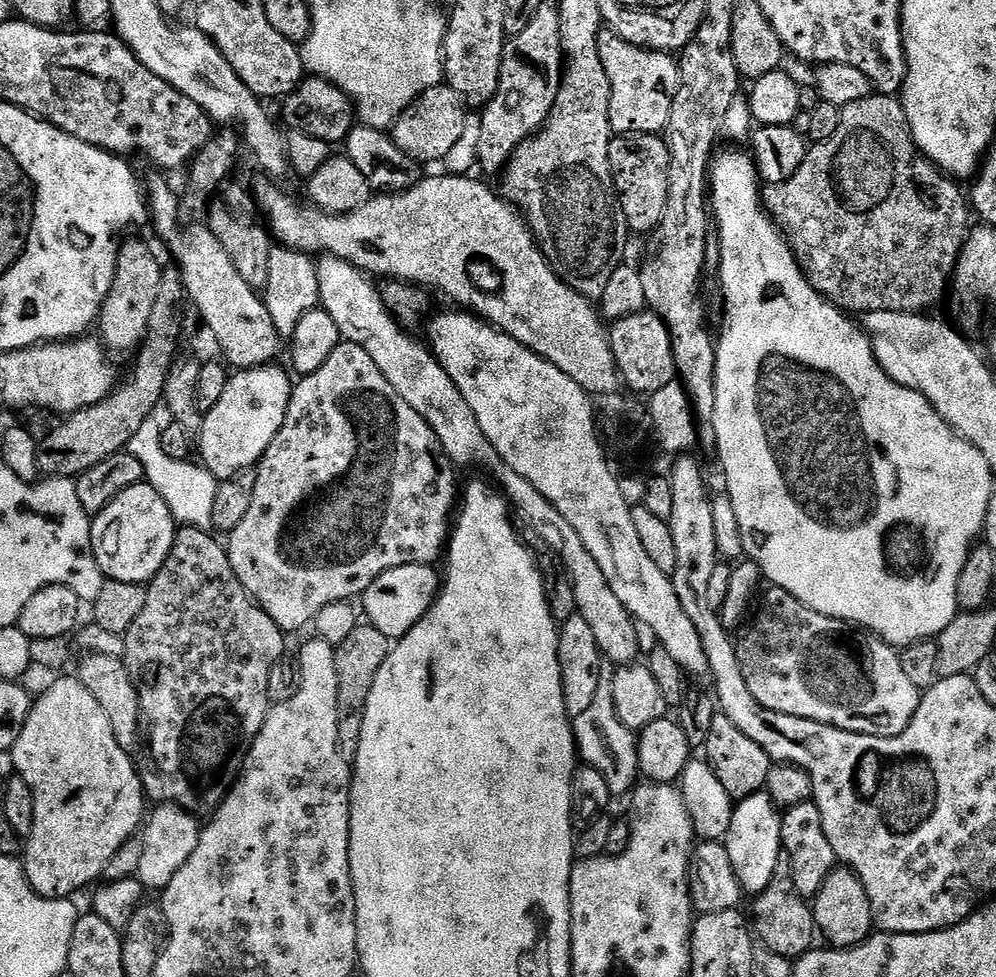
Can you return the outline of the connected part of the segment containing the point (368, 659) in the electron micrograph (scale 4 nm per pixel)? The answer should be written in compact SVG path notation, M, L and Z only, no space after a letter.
M364 622L354 630L354 634L350 634L350 638L346 638L346 642L335 645L335 649L338 666L338 742L342 758L346 759L358 754L366 702L370 698L374 678L378 678L378 670L382 670L382 662L386 662L388 657L390 641L382 630Z

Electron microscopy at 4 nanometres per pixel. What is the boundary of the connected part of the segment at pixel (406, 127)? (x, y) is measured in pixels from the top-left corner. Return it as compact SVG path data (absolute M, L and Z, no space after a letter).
M441 82L426 90L396 119L390 129L391 138L400 150L416 161L444 160L464 136L464 111L464 100L447 83Z

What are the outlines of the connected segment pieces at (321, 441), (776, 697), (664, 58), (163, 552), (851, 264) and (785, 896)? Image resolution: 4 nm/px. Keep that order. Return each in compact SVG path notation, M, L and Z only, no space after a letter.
M342 342L326 358L322 370L297 379L292 389L292 397L286 410L286 418L274 434L274 442L264 451L264 456L255 465L257 481L250 508L226 540L230 566L238 576L238 582L251 594L252 599L260 605L270 618L285 634L296 632L313 623L322 606L330 606L330 602L351 601L363 597L365 590L386 570L394 570L398 566L414 566L415 564L435 565L443 557L450 535L450 525L454 520L454 509L458 504L458 488L456 492L457 465L446 454L442 442L438 442L438 434L408 402L386 382L386 374L374 366L374 358L362 350L362 346Z
M775 586L767 589L769 592L763 593L764 605L760 608L760 613L756 617L751 617L750 623L747 625L748 633L744 637L739 637L736 645L736 653L738 654L738 662L742 666L742 678L746 678L746 686L750 686L750 694L754 694L754 698L758 698L758 702L762 706L766 706L766 710L774 710L778 714L790 714L794 718L806 718L814 722L822 722L823 724L833 724L838 730L846 730L854 734L862 734L863 736L897 736L902 734L902 730L906 730L906 726L910 726L910 722L914 718L914 714L920 705L921 689L914 686L914 682L910 682L910 678L906 678L906 673L902 670L902 662L900 661L900 652L891 644L884 643L883 640L869 634L864 630L849 630L850 625L847 620L835 620L829 616L823 616L822 613L816 612L810 606L803 604L798 598L794 598L786 590Z
M612 38L612 41L601 43L600 53L602 54L602 66L606 66L606 78L612 80L610 90L610 126L616 134L660 134L670 118L672 103L676 97L676 89L670 83L667 84L659 76L660 68L664 68L670 60L667 52L653 52L639 46L629 46L619 38Z
M135 484L100 511L92 522L92 553L109 580L147 585L162 570L178 531L162 494L149 484Z
M870 94L858 102L843 105L838 130L834 130L834 138L824 140L821 144L812 144L805 151L802 166L798 166L794 175L781 184L767 185L763 189L762 199L768 215L776 221L776 227L784 233L785 240L792 247L804 277L808 279L810 286L814 286L814 290L818 290L831 304L848 314L863 314L878 310L894 310L898 314L911 312L924 314L929 311L928 307L931 304L936 304L943 298L947 288L949 291L960 252L968 240L970 204L965 193L964 196L960 193L959 187L961 188L961 185L953 177L945 176L927 156L918 151L903 103L896 96Z
M786 858L780 859L770 885L766 890L757 893L753 900L752 929L763 949L789 960L799 959L811 951L816 942L814 938L817 939L818 936L816 920L809 901L794 886L793 868Z

